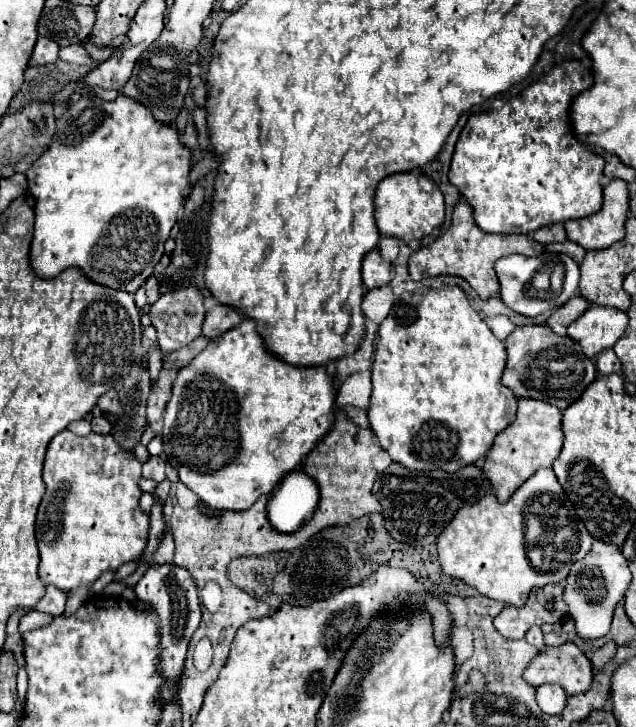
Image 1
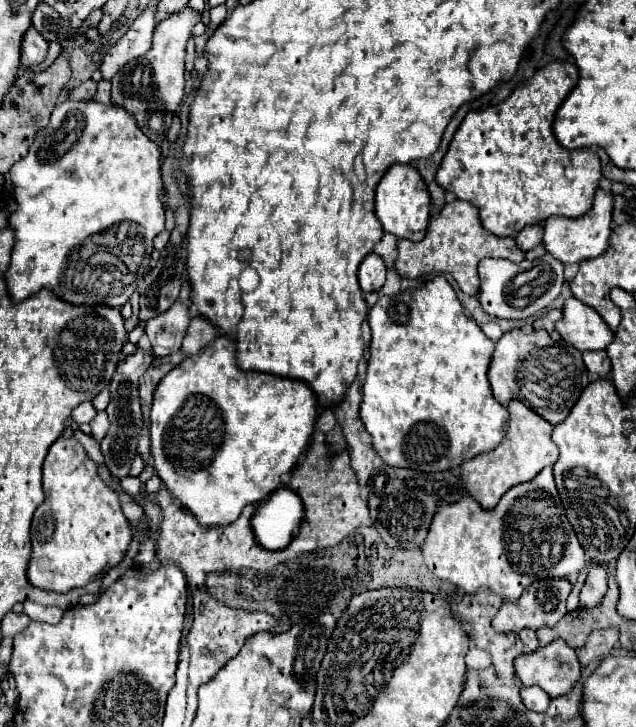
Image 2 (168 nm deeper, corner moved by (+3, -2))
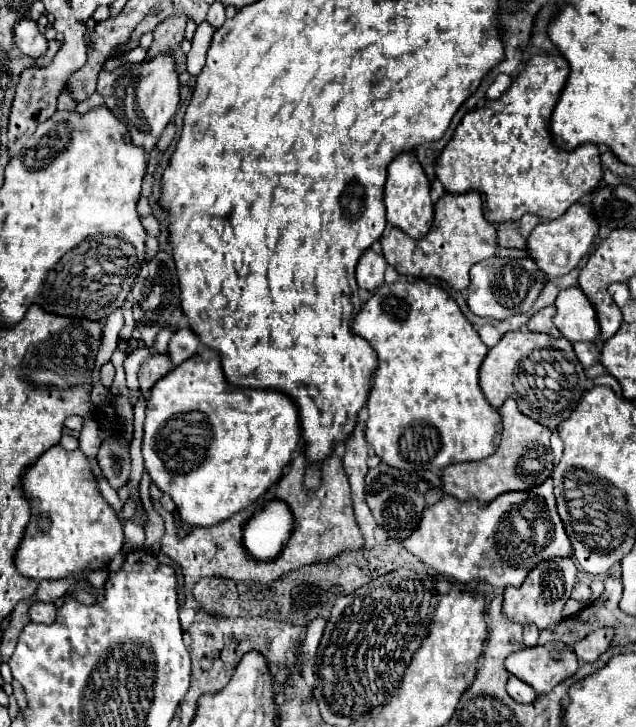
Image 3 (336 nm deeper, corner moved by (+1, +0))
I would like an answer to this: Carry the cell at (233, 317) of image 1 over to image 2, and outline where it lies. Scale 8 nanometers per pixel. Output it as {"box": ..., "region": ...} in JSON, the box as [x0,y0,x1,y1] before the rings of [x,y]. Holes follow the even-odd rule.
{"box":[181,317,217,357],"region":[[[195,317],[195,319],[191,319],[191,323],[189,323],[187,335],[185,335],[183,345],[181,345],[181,353],[185,353],[185,357],[195,355],[195,353],[199,353],[205,345],[209,345],[215,337],[217,337],[217,329],[215,329],[207,319]]]}

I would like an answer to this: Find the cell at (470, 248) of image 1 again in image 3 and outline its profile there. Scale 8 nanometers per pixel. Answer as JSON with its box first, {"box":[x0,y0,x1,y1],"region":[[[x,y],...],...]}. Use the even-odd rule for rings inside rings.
{"box":[381,191,499,291],"region":[[[475,191],[463,195],[443,195],[435,203],[435,219],[433,227],[423,239],[411,239],[399,229],[391,229],[381,237],[381,249],[387,263],[399,275],[413,277],[437,277],[447,281],[453,289],[465,291],[469,285],[469,269],[471,265],[493,259],[499,253],[497,233],[491,223],[485,221],[481,213],[481,197]]]}

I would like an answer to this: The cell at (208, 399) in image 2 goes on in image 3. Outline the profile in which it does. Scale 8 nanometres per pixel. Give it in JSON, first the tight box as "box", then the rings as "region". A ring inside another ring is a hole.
{"box":[143,345,301,527],"region":[[[205,345],[199,347],[197,355],[171,369],[167,377],[161,377],[147,399],[143,437],[145,469],[153,483],[171,495],[181,521],[193,527],[213,527],[261,499],[279,481],[299,443],[301,423],[295,401],[277,389],[231,387],[221,369],[221,355]]]}

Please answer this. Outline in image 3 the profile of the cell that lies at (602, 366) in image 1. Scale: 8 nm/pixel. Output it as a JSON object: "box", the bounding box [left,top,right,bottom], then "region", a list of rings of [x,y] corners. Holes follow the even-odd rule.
{"box":[573,343,601,367],"region":[[[573,343],[573,349],[577,353],[577,359],[583,363],[583,367],[591,367],[597,365],[601,359],[601,349],[597,343]]]}

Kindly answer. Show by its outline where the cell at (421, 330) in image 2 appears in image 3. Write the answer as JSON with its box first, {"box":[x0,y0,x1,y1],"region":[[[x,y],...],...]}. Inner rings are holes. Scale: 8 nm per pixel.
{"box":[353,279,501,471],"region":[[[415,279],[415,281],[397,281],[393,285],[381,285],[379,289],[373,291],[373,297],[363,305],[363,309],[359,311],[359,315],[355,317],[353,323],[353,331],[357,335],[361,335],[363,339],[369,341],[369,345],[375,349],[377,353],[377,369],[371,377],[371,389],[369,389],[369,399],[367,399],[367,409],[369,409],[369,419],[367,419],[367,443],[373,447],[375,455],[381,457],[381,461],[385,461],[391,467],[397,469],[409,469],[409,471],[417,471],[417,469],[445,469],[451,463],[459,463],[459,461],[479,461],[489,457],[491,453],[495,453],[495,449],[499,447],[501,441],[501,417],[499,411],[495,407],[489,405],[489,401],[485,399],[481,385],[479,385],[479,367],[489,351],[489,347],[481,341],[479,333],[473,329],[473,325],[463,317],[459,305],[455,303],[455,299],[439,285],[431,285],[423,279]]]}

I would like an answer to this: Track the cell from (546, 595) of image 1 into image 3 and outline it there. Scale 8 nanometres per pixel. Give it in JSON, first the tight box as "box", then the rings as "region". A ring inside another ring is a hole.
{"box":[503,559,577,629],"region":[[[553,559],[553,561],[543,561],[543,565],[537,565],[523,585],[519,589],[507,587],[503,593],[503,615],[515,623],[533,623],[539,629],[547,629],[551,625],[557,625],[563,617],[561,611],[571,595],[571,589],[575,585],[577,577],[577,567],[571,559]]]}

